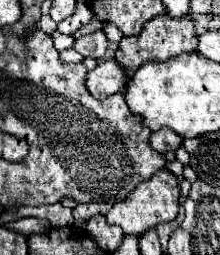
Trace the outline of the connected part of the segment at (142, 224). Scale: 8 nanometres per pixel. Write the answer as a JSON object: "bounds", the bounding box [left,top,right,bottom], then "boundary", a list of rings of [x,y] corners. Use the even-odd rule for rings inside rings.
{"bounds":[107,168,179,236],"boundary":[[[165,168],[159,170],[157,174],[153,174],[153,178],[149,182],[141,182],[123,202],[113,204],[113,208],[107,212],[107,222],[121,226],[125,234],[141,236],[145,230],[151,230],[161,222],[175,220],[175,216],[179,212],[179,188],[177,186],[179,186],[179,182],[173,172],[169,172]]]}

